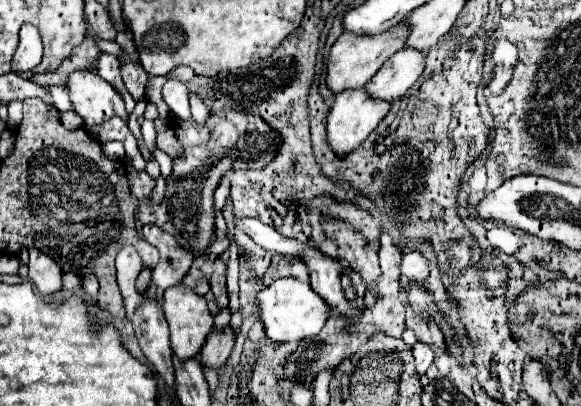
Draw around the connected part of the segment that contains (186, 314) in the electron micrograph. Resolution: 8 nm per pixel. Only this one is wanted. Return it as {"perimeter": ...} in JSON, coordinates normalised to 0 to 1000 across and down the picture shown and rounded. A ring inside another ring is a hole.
{"perimeter":[[[301,700],[301,704],[287,709],[287,719],[281,719],[281,759],[284,759],[284,783],[287,783],[287,798],[291,798],[291,813],[294,813],[298,867],[312,887],[336,882],[346,867],[346,857],[353,847],[353,833],[367,808],[367,773],[360,768],[353,734],[336,724],[318,700]]]}

